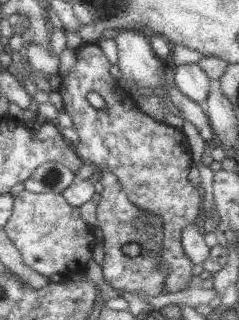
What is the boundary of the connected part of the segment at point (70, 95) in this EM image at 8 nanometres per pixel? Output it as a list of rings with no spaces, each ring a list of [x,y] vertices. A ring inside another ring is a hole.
[[[83,43],[76,49],[75,54],[76,63],[74,63],[70,71],[60,76],[61,81],[56,90],[62,99],[64,112],[72,120],[73,125],[71,128],[79,138],[74,151],[82,162],[90,163],[90,165],[93,164],[100,169],[103,168],[110,172],[120,184],[120,189],[128,201],[136,209],[142,210],[143,215],[160,222],[162,228],[162,248],[158,252],[158,258],[160,263],[166,264],[166,270],[164,270],[166,274],[164,274],[162,281],[163,289],[160,293],[178,292],[188,287],[187,284],[189,284],[188,280],[191,279],[193,266],[193,263],[182,254],[180,231],[190,224],[194,225],[196,222],[200,222],[201,218],[201,192],[194,188],[186,179],[189,168],[192,165],[186,137],[180,129],[160,124],[139,111],[133,95],[130,94],[131,91],[108,73],[110,64],[98,45]],[[88,92],[99,94],[100,98],[106,103],[107,111],[102,112],[89,105],[86,101],[86,94]]]

